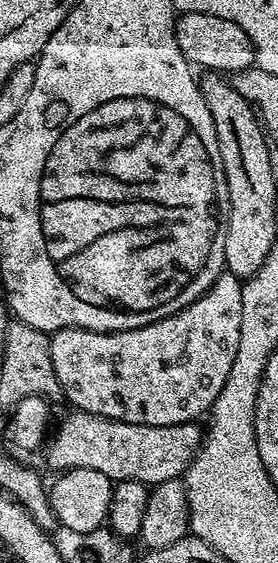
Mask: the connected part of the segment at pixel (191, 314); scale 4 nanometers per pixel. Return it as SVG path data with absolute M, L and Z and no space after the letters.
M223 273L194 303L151 325L126 331L92 331L78 327L54 331L49 341L49 356L60 394L69 398L70 408L124 423L146 423L152 427L192 423L200 420L200 415L202 418L212 411L215 397L219 397L227 381L227 373L231 373L231 365L235 365L242 321L242 280Z

